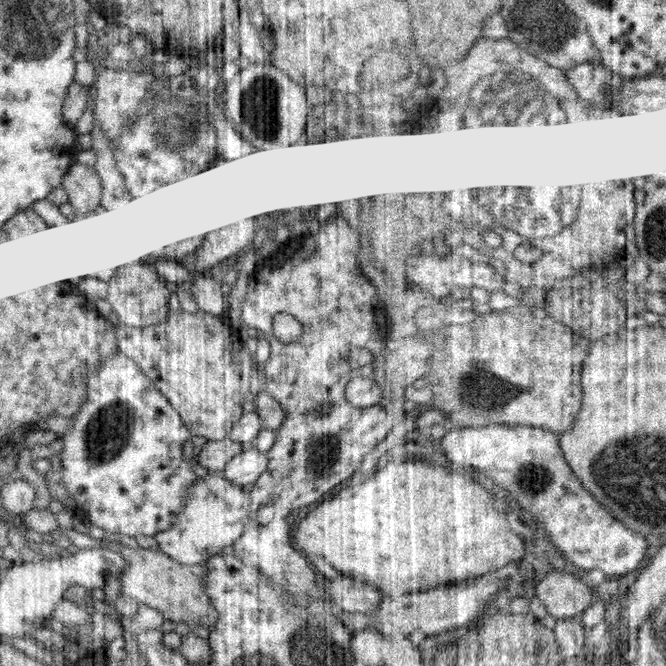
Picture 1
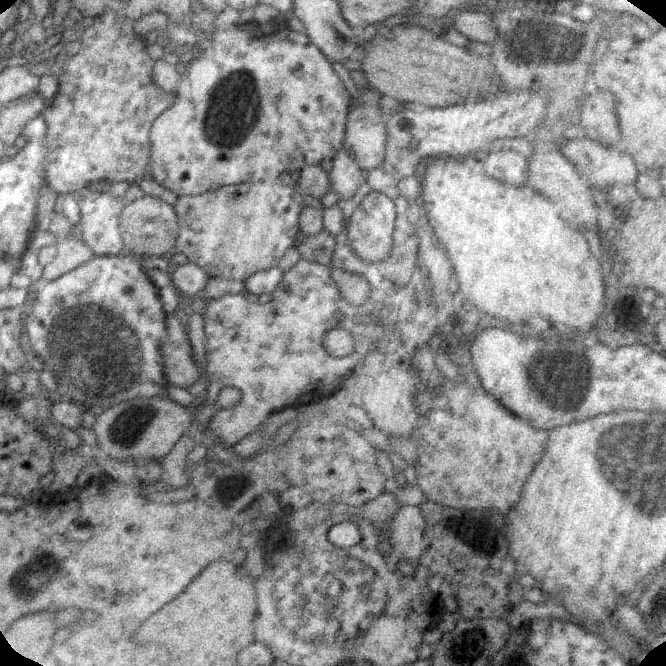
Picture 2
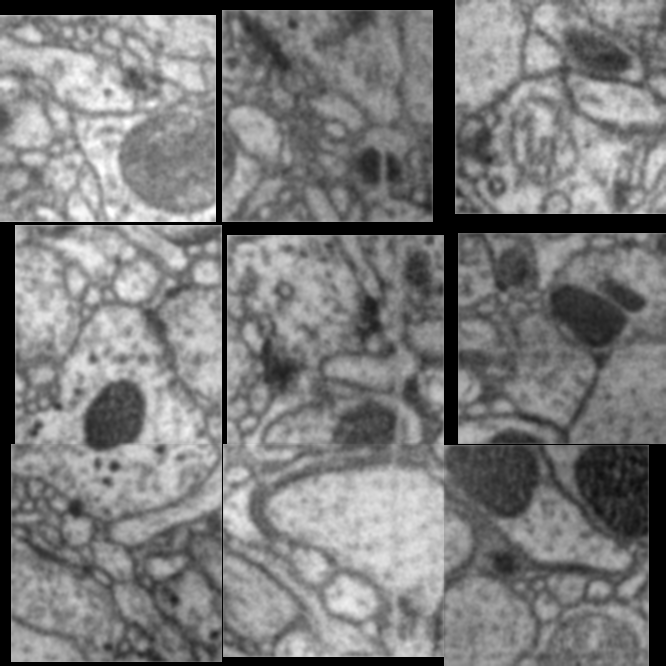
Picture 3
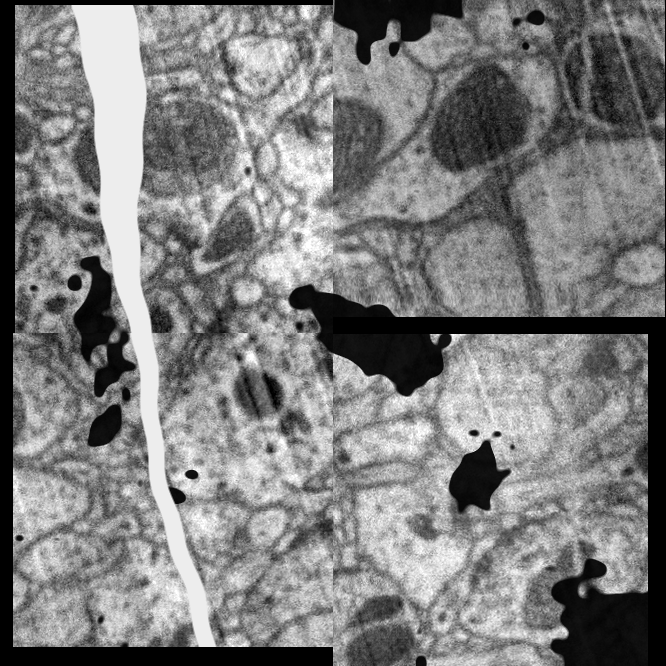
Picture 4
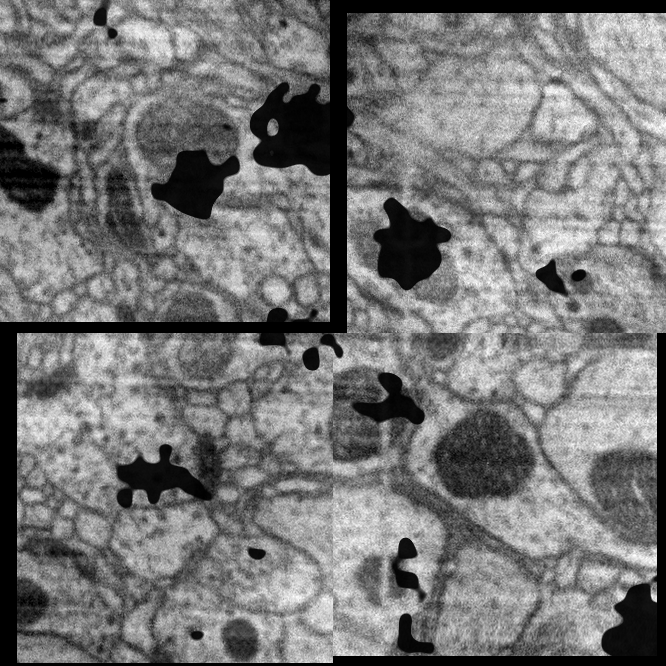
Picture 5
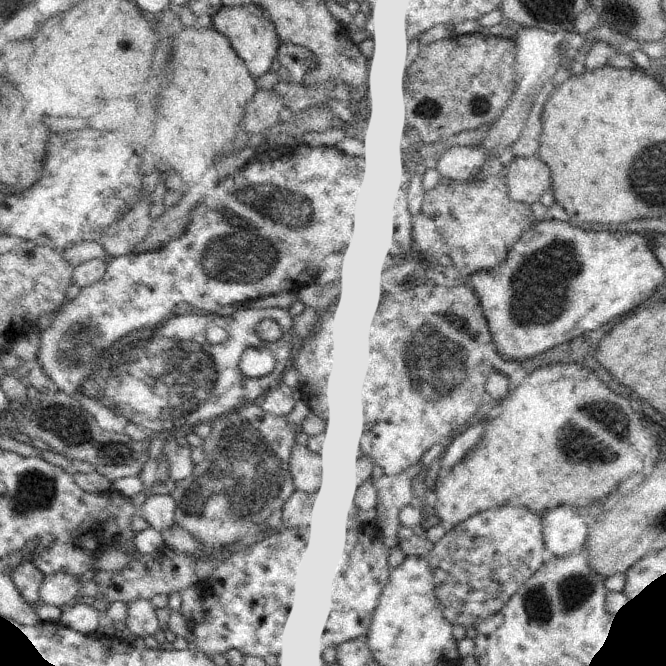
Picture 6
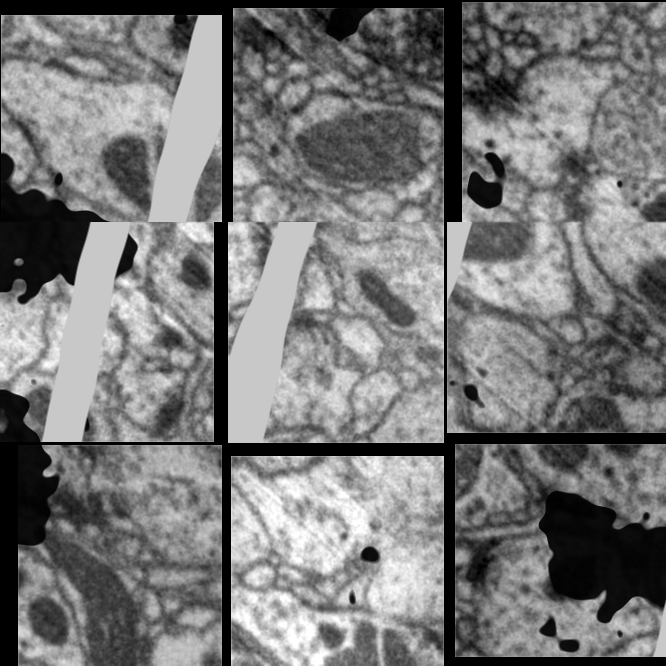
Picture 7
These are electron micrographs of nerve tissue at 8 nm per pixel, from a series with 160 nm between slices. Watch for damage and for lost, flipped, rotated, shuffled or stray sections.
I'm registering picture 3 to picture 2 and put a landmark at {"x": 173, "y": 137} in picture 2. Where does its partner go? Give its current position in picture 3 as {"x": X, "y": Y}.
{"x": 96, "y": 353}

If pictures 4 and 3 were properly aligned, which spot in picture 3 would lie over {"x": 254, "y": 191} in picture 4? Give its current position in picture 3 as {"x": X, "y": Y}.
{"x": 102, "y": 204}

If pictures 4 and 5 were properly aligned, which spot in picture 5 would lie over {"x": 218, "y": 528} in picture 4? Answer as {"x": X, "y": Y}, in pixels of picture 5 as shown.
{"x": 150, "y": 546}

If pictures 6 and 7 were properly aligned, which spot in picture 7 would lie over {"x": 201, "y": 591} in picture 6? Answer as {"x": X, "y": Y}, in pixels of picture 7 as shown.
{"x": 267, "y": 166}

